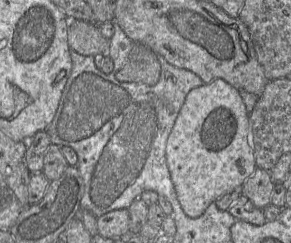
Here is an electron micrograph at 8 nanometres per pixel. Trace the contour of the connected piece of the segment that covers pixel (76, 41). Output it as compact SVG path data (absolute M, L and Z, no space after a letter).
M70 20L68 44L71 50L81 55L95 56L108 49L109 40L101 34L97 24Z

